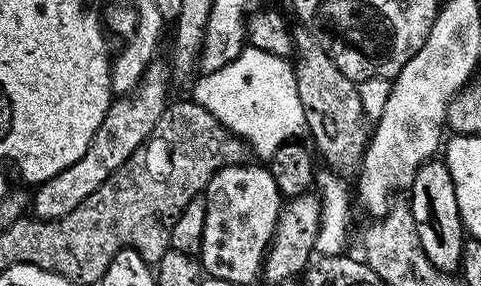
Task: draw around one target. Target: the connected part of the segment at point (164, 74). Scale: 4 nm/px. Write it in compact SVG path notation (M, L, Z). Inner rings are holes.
M166 61L150 62L137 89L112 101L111 107L105 112L105 120L101 120L101 128L97 128L85 156L81 156L77 164L57 172L57 176L34 187L34 217L44 220L60 218L73 212L73 208L77 208L77 204L81 204L85 196L97 192L97 188L101 188L101 184L105 184L105 180L109 180L109 176L117 172L117 168L121 168L121 164L125 164L125 160L129 160L133 152L137 152L140 144L155 133L157 120L161 120L161 116L168 108L167 85L172 85L172 82L171 68Z

